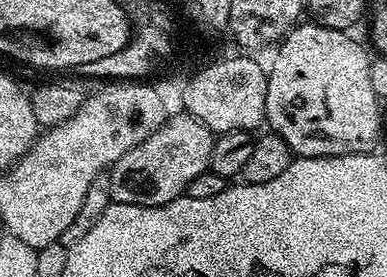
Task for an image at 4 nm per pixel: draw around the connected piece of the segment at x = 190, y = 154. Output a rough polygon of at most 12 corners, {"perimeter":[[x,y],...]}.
{"perimeter":[[170,114],[113,164],[109,199],[158,207],[209,170],[214,132]]}

